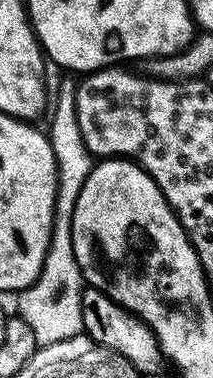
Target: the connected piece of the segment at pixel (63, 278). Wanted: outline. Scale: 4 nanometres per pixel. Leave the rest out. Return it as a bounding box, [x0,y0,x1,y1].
[17,77,93,347]

